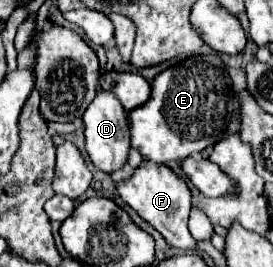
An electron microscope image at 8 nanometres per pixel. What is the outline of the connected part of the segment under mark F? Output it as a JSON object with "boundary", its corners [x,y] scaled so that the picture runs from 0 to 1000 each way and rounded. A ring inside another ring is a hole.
{"boundary":[[[527,603],[513,618],[513,633],[498,633],[491,655],[469,678],[432,685],[425,708],[447,738],[447,753],[462,768],[476,768],[527,828],[542,828],[608,895],[608,910],[623,925],[674,933],[674,940],[711,940],[718,933],[718,903],[703,895],[703,880],[689,865],[689,805],[696,805],[696,783],[703,783],[696,708],[615,625]]]}

